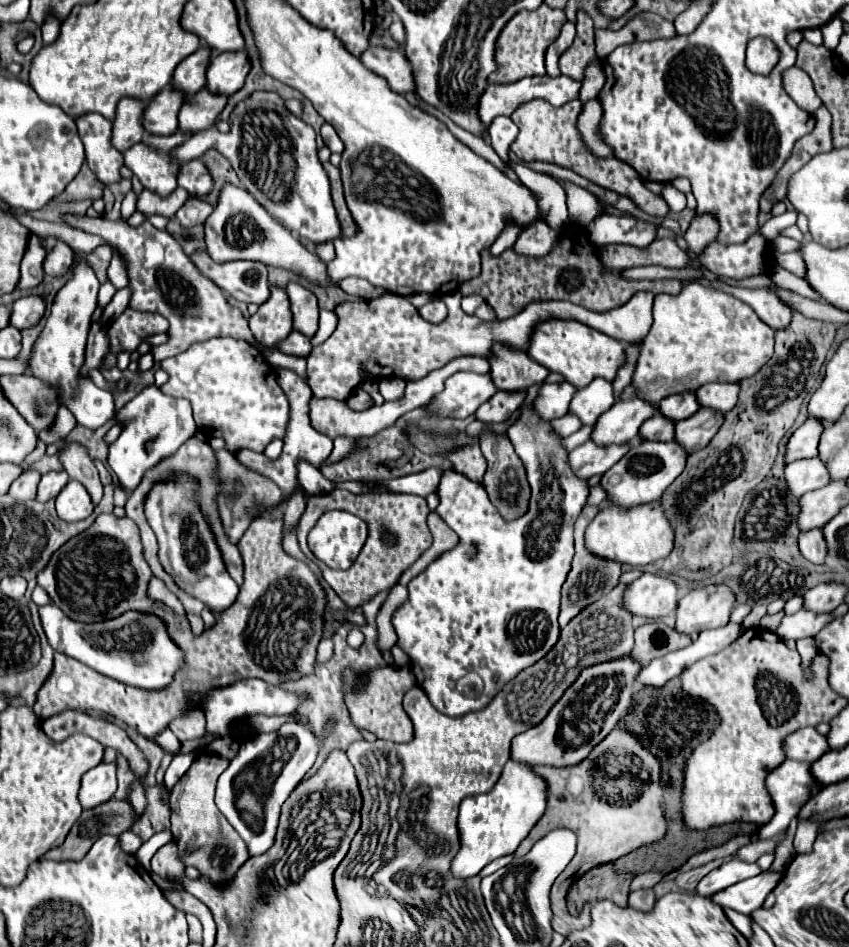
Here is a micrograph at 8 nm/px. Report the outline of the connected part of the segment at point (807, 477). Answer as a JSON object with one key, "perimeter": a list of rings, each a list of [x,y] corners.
{"perimeter":[[[813,458],[813,460],[795,460],[793,464],[787,464],[785,482],[793,496],[803,496],[805,492],[827,486],[831,478],[821,460]]]}

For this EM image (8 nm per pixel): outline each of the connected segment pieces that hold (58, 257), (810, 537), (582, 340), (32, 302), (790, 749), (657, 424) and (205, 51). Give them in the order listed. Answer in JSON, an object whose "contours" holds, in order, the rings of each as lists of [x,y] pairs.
{"contours":[[[[59,240],[47,254],[47,258],[43,262],[43,270],[49,276],[63,276],[71,264],[73,264],[73,250],[69,244]]],[[[815,528],[813,532],[803,532],[799,536],[799,550],[809,562],[823,564],[823,560],[825,560],[825,540],[821,536],[821,528]]],[[[549,320],[539,324],[535,328],[531,348],[527,354],[547,370],[565,376],[567,382],[573,384],[577,390],[585,388],[599,376],[605,378],[607,382],[613,382],[619,368],[623,368],[627,362],[623,342],[609,338],[607,334],[597,332],[577,320]]],[[[27,296],[27,298],[21,298],[13,304],[11,308],[11,318],[9,318],[9,324],[17,330],[23,330],[23,328],[31,328],[35,326],[41,316],[45,314],[45,302],[43,298],[39,296]]],[[[801,728],[783,738],[783,752],[791,760],[817,760],[829,748],[825,748],[825,736],[817,734],[815,728]]],[[[655,414],[651,416],[649,420],[643,422],[641,430],[639,430],[639,436],[643,440],[657,440],[657,442],[669,442],[673,440],[673,422],[669,424],[671,420],[665,420],[665,416],[661,414]]],[[[201,46],[175,68],[173,88],[181,90],[185,96],[199,92],[205,86],[205,64],[207,62],[209,62],[209,48]]]]}

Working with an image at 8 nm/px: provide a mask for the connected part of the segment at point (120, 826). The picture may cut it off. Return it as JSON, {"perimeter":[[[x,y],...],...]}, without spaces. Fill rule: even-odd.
{"perimeter":[[[111,798],[105,804],[83,810],[73,828],[69,830],[65,842],[59,848],[49,850],[45,856],[53,860],[81,860],[91,844],[103,834],[119,836],[135,824],[135,810],[129,800]]]}

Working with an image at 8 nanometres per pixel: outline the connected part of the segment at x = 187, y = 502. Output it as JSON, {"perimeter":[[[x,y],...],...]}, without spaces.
{"perimeter":[[[177,476],[155,486],[145,500],[145,514],[159,542],[159,562],[163,570],[181,590],[201,600],[215,616],[225,612],[235,602],[239,586],[227,574],[213,534],[193,500],[193,484],[187,478]]]}

